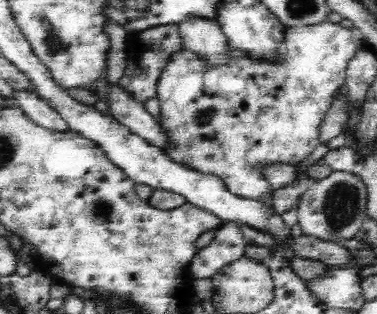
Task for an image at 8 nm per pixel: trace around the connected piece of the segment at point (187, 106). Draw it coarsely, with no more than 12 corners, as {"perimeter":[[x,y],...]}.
{"perimeter":[[327,19],[286,28],[282,62],[159,80],[173,161],[261,202],[294,165],[359,43]]}

